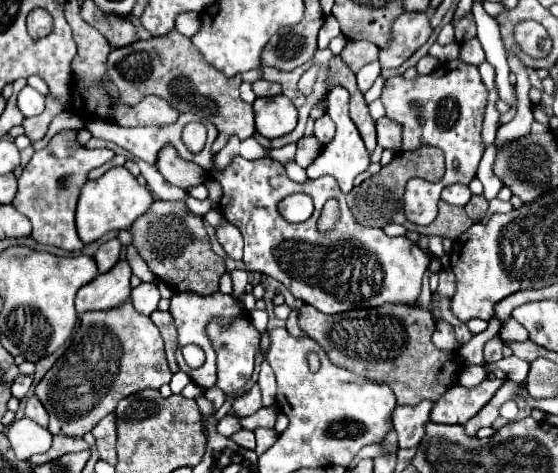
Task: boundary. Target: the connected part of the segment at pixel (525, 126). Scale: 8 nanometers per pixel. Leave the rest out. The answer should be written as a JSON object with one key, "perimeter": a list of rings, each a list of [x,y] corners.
{"perimeter":[[[510,57],[508,59],[508,65],[510,65],[510,71],[516,73],[518,77],[518,83],[516,83],[516,93],[518,93],[518,113],[516,117],[502,125],[498,129],[498,137],[496,137],[496,145],[504,145],[506,141],[512,141],[512,139],[518,139],[518,137],[524,137],[526,133],[530,133],[530,125],[534,121],[532,117],[532,101],[528,99],[528,91],[530,91],[530,81],[528,81],[528,75],[526,75],[526,67],[522,65],[522,61],[518,61],[516,57]]]}

